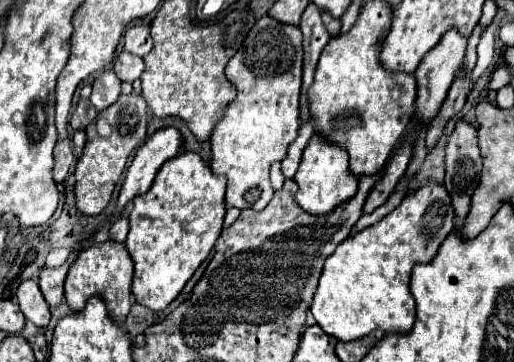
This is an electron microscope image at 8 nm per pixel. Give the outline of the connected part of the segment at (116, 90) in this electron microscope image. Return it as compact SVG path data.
M103 72L95 82L93 82L93 92L91 92L91 102L93 106L101 112L107 106L111 106L121 94L121 80L115 76L115 72Z

